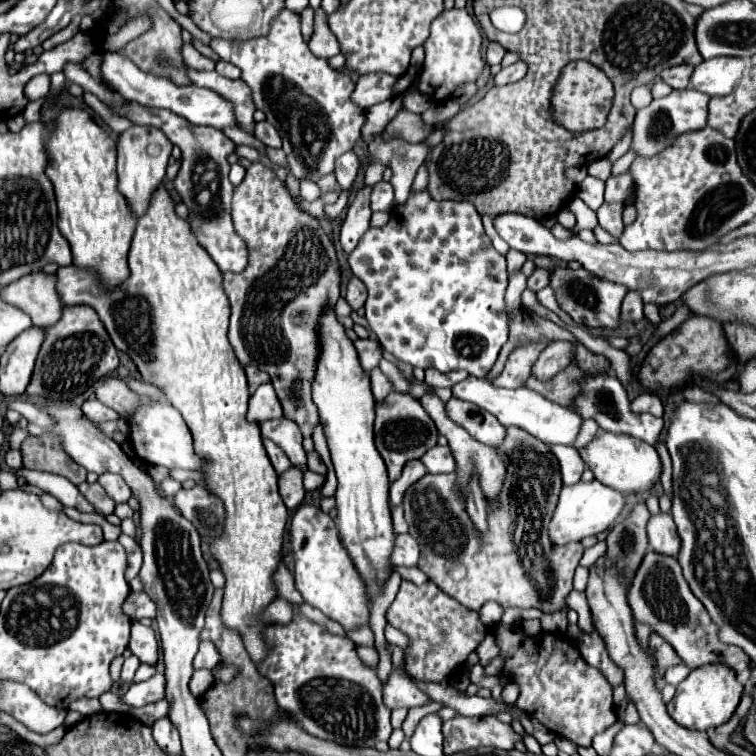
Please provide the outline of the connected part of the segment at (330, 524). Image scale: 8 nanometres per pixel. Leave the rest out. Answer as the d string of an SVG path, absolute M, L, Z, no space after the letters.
M304 505L292 519L292 555L294 555L294 583L302 599L318 607L326 617L352 631L366 625L370 619L368 595L364 593L364 581L356 573L352 559L340 543L336 523L320 507Z

